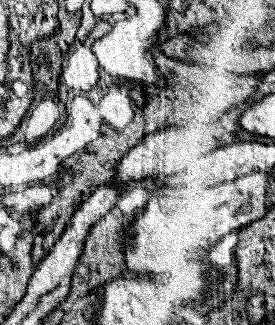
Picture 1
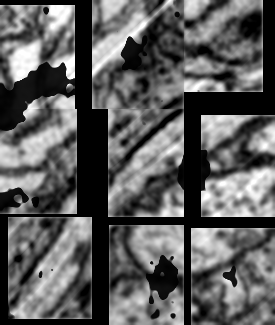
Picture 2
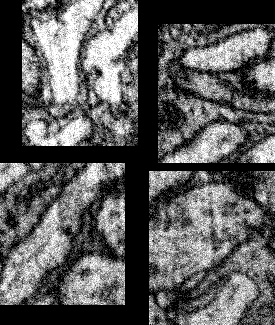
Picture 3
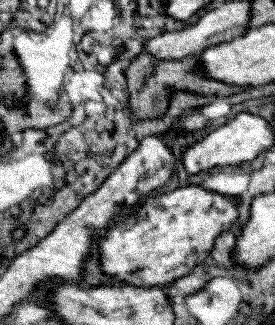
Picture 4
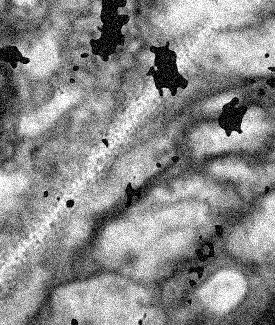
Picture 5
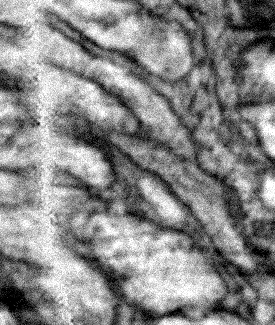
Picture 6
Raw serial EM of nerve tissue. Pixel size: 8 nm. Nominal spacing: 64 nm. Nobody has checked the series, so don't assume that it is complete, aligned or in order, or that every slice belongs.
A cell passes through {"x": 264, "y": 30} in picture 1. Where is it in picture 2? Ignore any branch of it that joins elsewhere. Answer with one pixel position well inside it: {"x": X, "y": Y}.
{"x": 225, "y": 30}

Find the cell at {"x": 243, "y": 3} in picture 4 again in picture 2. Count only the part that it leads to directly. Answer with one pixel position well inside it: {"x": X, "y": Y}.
{"x": 193, "y": 7}

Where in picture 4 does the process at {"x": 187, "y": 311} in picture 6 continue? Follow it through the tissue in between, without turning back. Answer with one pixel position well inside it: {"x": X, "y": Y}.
{"x": 175, "y": 233}

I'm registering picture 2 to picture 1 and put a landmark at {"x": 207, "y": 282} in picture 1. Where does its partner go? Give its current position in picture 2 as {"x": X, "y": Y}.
{"x": 222, "y": 304}

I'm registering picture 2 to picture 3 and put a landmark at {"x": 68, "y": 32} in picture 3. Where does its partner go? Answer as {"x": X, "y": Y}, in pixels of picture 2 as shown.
{"x": 30, "y": 58}

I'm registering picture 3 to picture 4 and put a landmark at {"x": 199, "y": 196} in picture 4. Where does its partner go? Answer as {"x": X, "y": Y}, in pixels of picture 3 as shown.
{"x": 216, "y": 200}

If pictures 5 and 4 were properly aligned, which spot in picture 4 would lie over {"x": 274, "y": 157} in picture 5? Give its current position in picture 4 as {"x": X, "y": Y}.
{"x": 261, "y": 164}

